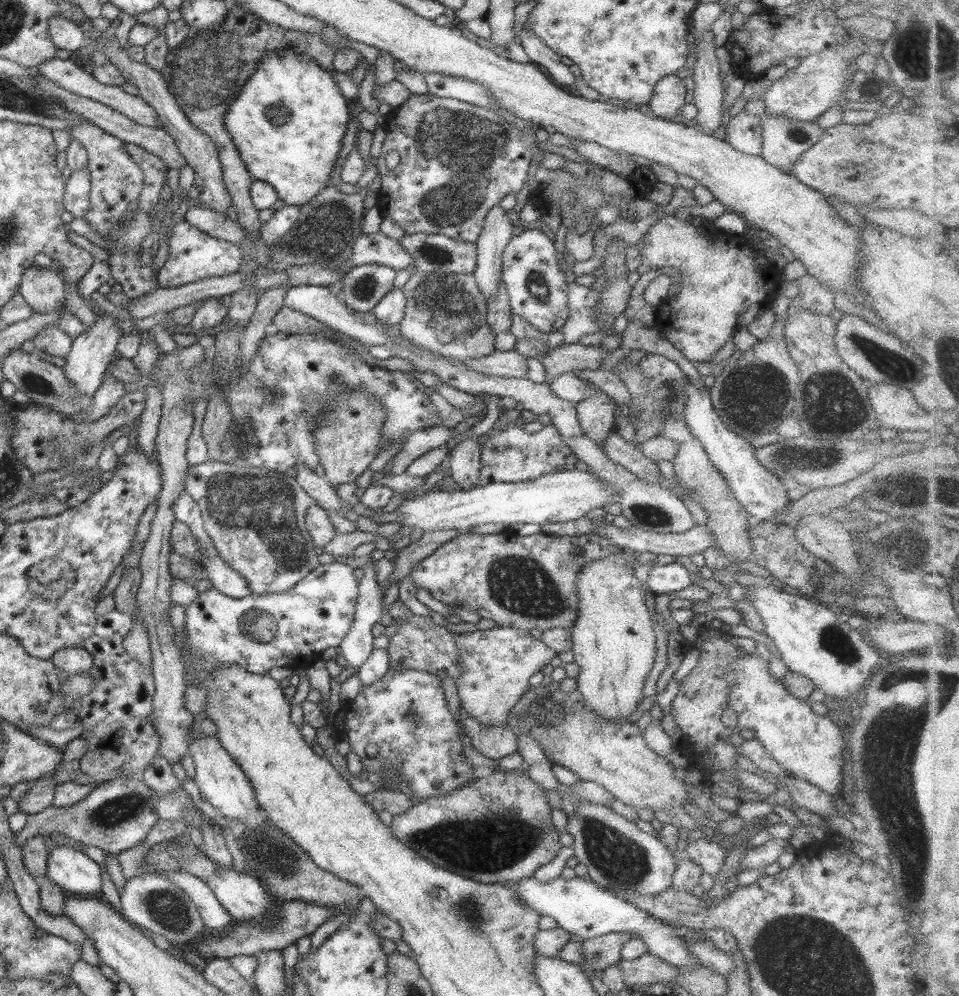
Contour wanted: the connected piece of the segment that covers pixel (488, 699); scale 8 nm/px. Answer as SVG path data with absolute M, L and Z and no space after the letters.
M495 626L489 630L476 630L474 632L457 633L453 636L459 653L459 665L461 665L460 678L455 682L460 706L471 714L479 724L493 726L504 724L509 713L513 711L513 705L517 700L525 697L529 677L539 672L545 664L555 655L555 651L548 649L541 640L529 635L528 630L516 629L515 627Z

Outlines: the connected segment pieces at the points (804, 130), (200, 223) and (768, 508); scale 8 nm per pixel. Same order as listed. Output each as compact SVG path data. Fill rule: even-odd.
M766 111L759 115L759 124L762 136L759 157L785 173L789 173L791 164L817 142L824 130L814 121L789 120Z
M189 207L185 212L184 221L219 241L227 241L235 245L245 239L245 234L237 222L211 209Z
M687 382L688 400L684 411L684 422L689 433L699 440L711 465L722 475L735 500L748 512L753 522L767 521L775 517L785 505L789 505L786 488L771 472L754 458L754 447L747 440L730 432L713 410L708 392L703 392Z

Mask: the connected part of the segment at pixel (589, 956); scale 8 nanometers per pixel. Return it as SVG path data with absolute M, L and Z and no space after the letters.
M610 933L582 940L581 957L583 957L585 964L589 964L589 968L601 971L611 964L620 963L624 942L635 937L623 933Z

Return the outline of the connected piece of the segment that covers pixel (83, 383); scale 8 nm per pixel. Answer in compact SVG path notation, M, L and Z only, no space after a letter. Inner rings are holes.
M102 311L97 315L97 319L84 329L83 333L72 340L71 348L65 358L66 362L61 369L63 369L63 375L67 377L67 381L75 387L81 396L85 395L86 398L91 398L97 387L101 385L106 372L105 368L109 362L114 360L115 346L119 336L122 335L115 325L117 320L118 318Z

